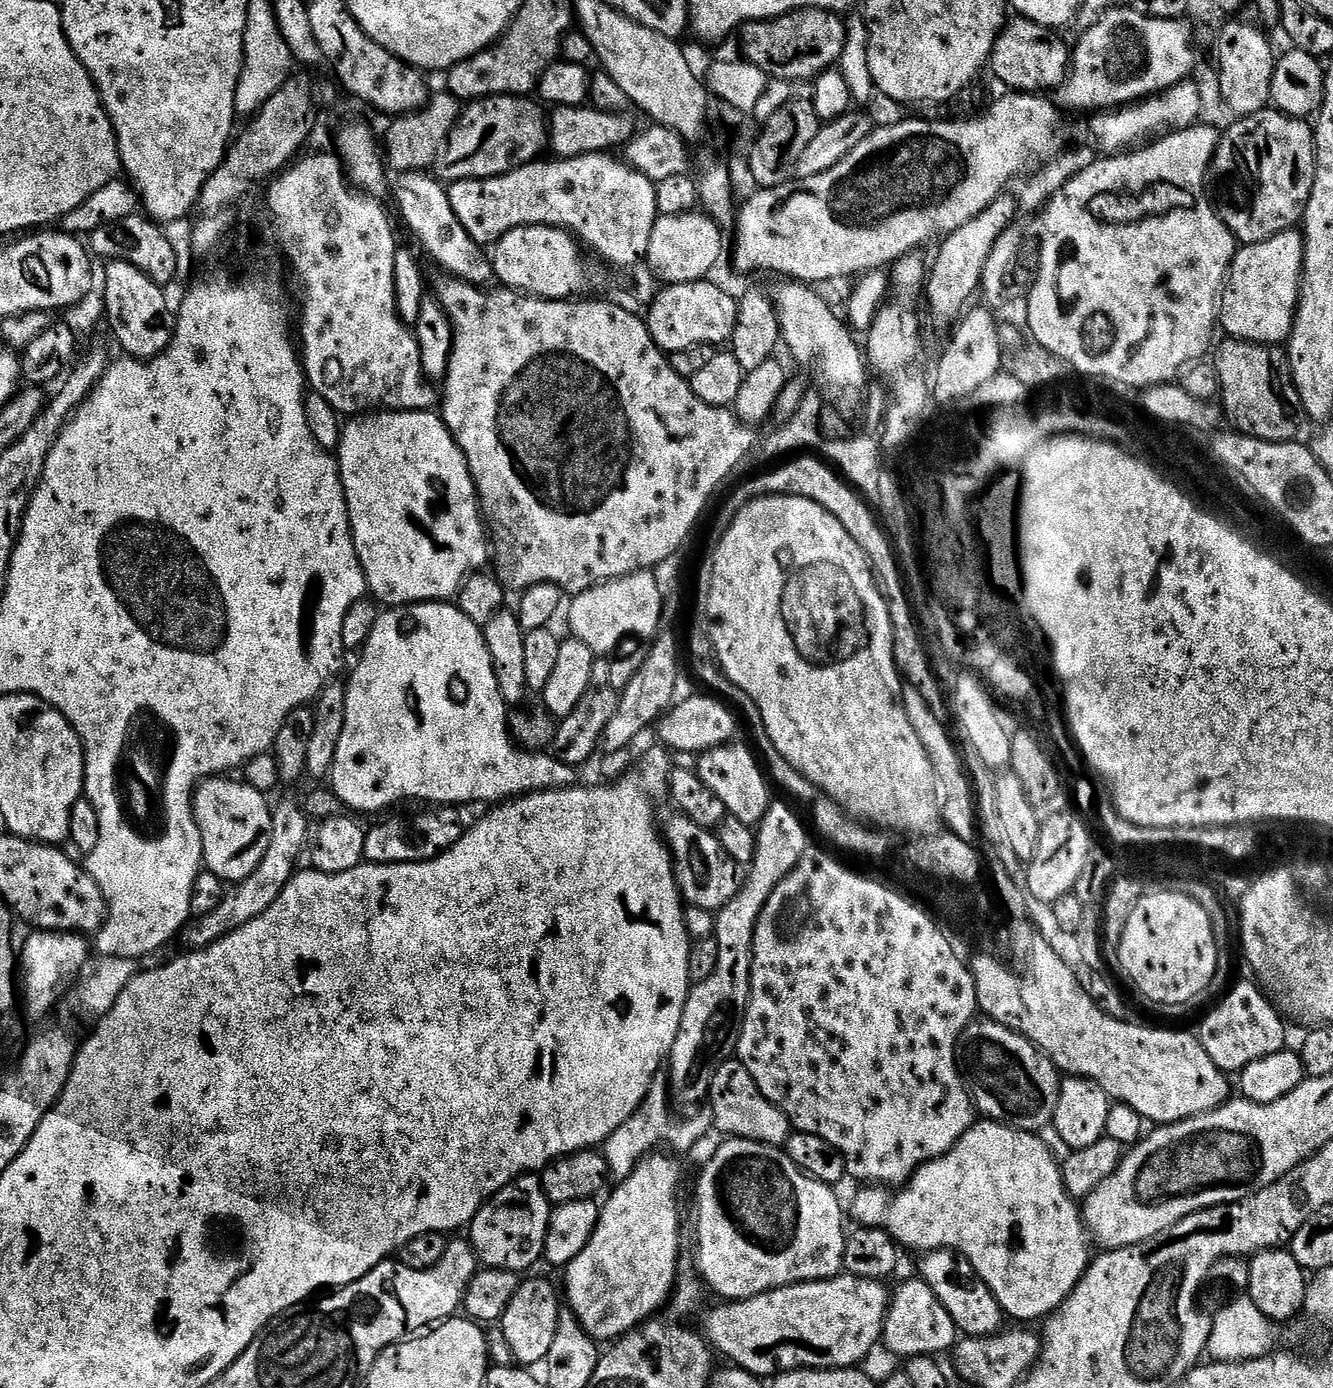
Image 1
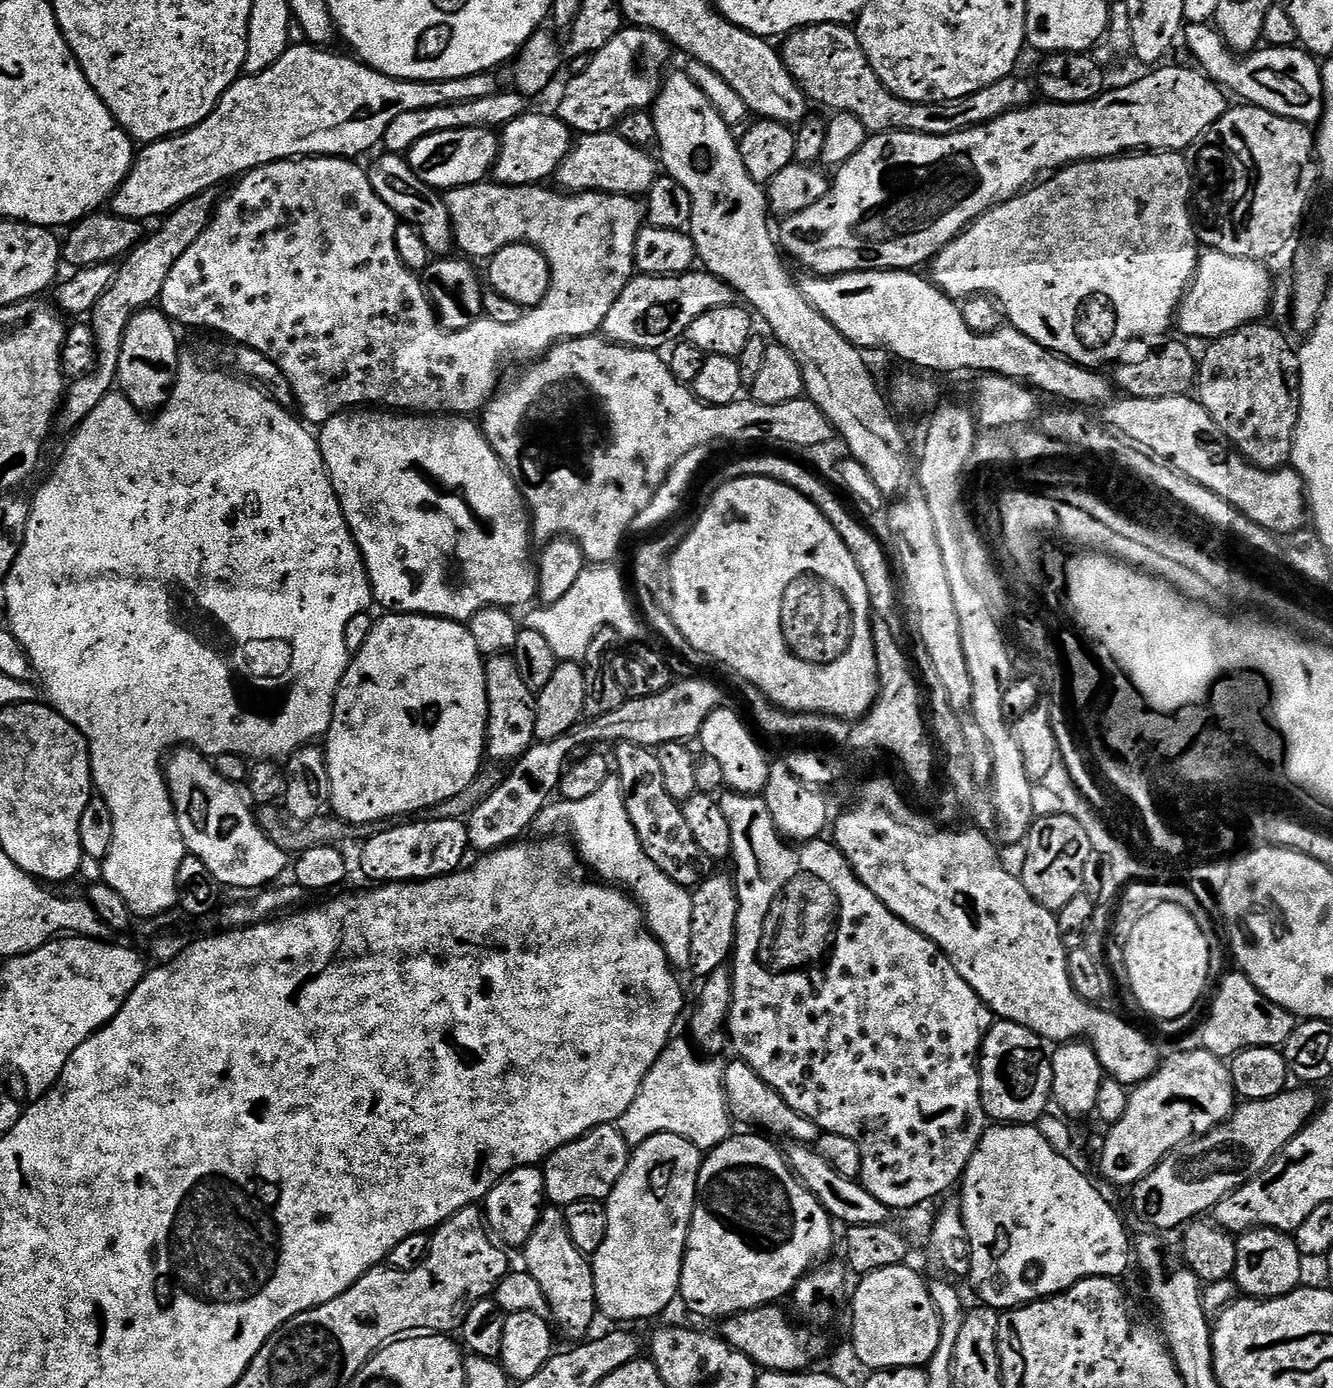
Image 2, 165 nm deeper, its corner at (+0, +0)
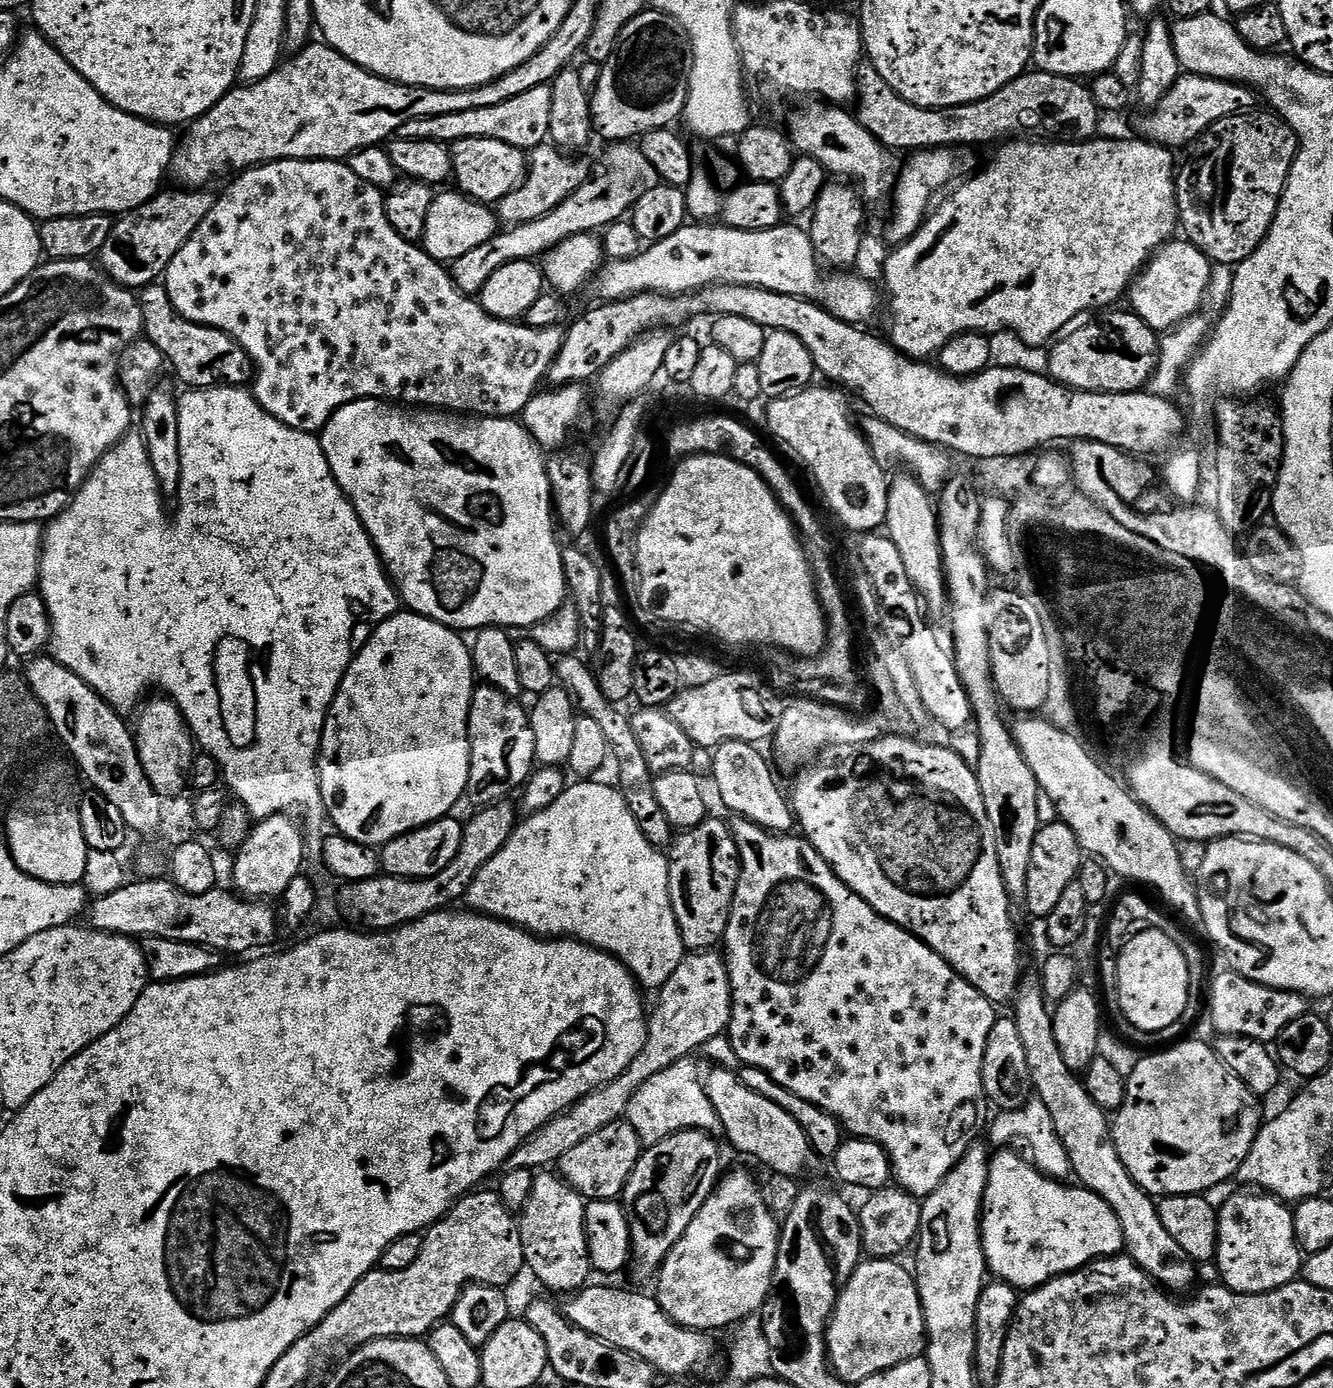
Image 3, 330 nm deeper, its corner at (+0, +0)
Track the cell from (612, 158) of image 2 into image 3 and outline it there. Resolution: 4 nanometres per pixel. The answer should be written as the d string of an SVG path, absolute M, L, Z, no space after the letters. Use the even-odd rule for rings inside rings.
M545 142L531 149L528 174L521 184L510 190L510 194L506 194L506 198L500 200L499 219L508 226L525 224L534 222L550 214L550 210L562 206L562 202L566 202L566 198L570 198L570 194L574 194L574 190L578 190L590 178L587 166L572 156L575 155L569 154L564 148L557 147L552 142Z

